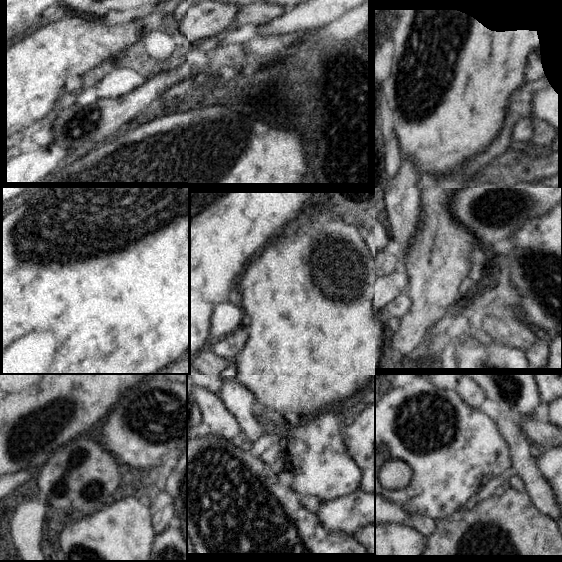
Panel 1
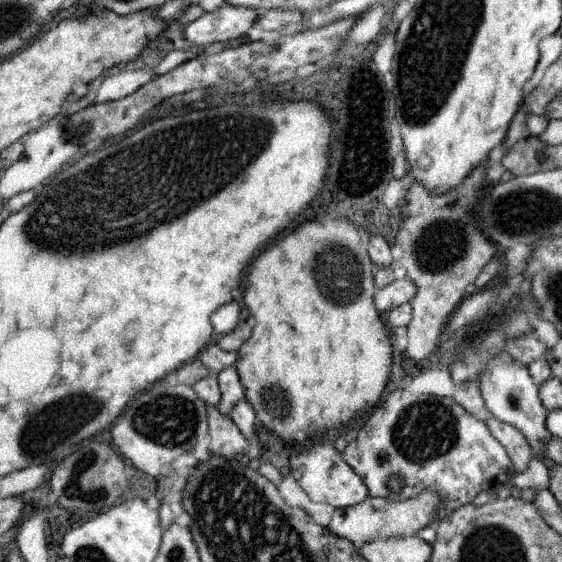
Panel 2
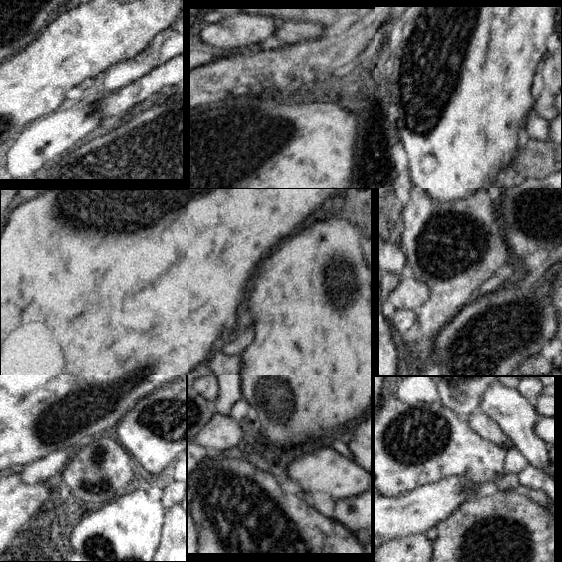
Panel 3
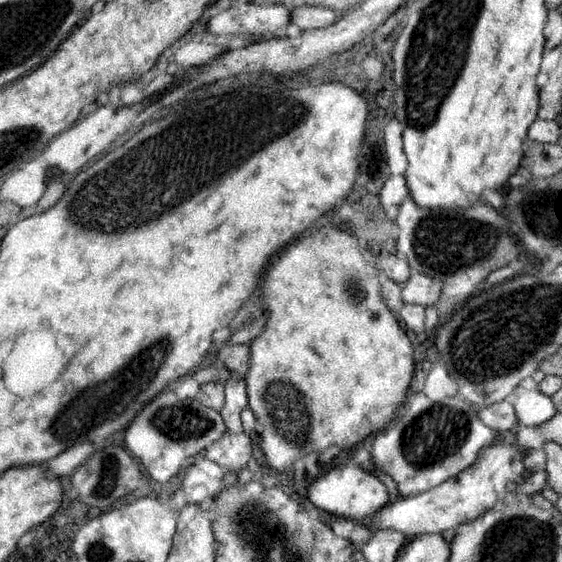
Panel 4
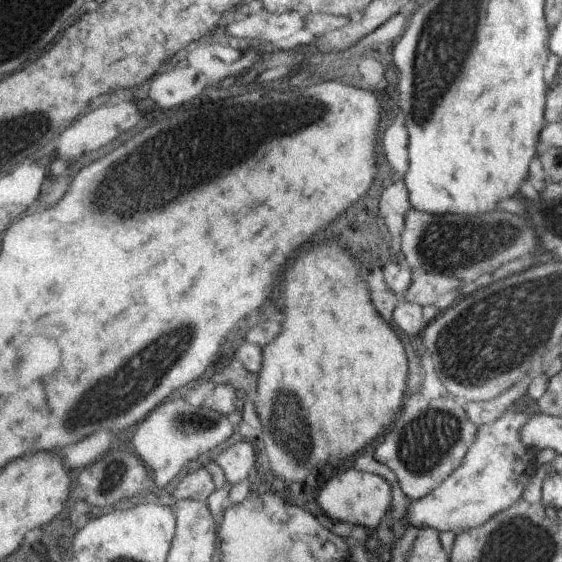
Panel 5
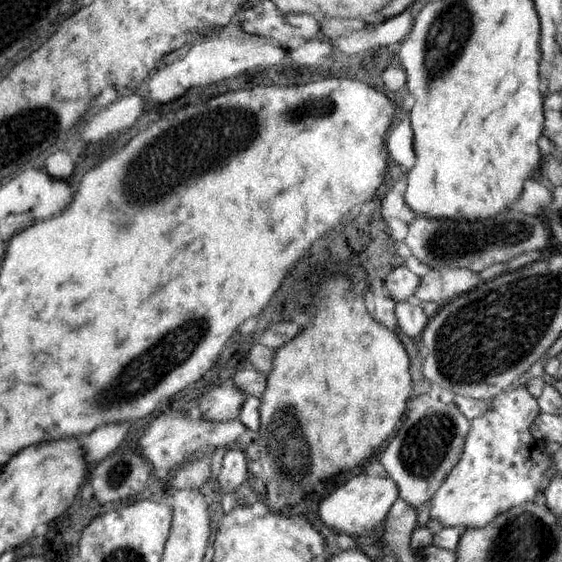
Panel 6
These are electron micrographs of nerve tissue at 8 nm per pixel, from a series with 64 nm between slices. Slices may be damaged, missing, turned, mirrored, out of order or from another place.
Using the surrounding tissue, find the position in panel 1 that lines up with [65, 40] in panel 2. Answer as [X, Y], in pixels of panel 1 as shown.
[71, 34]

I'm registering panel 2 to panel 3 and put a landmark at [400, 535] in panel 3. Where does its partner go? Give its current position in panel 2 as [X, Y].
[404, 537]

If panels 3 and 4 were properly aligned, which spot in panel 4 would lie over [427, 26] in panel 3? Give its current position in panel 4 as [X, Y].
[430, 18]

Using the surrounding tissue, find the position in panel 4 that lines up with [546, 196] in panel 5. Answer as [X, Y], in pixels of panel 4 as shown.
[541, 195]

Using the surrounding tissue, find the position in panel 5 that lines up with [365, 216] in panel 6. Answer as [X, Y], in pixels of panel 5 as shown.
[367, 218]

